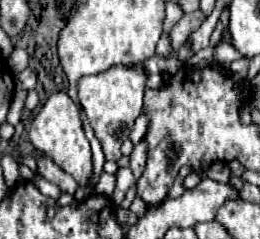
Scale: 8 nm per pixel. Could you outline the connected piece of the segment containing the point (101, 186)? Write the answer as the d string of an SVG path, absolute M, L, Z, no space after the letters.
M108 173L106 181L98 181L95 185L95 192L110 197L113 194L116 183L116 176Z

